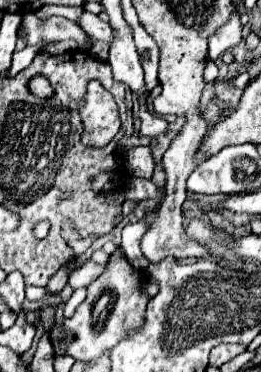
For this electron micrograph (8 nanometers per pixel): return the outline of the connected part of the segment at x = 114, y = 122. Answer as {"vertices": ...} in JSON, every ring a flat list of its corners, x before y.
{"vertices":[[90,80,86,86,86,96,80,102,80,116,82,116,82,144,88,148,104,148,120,130,120,116,118,106,114,102,114,96,98,82]]}

